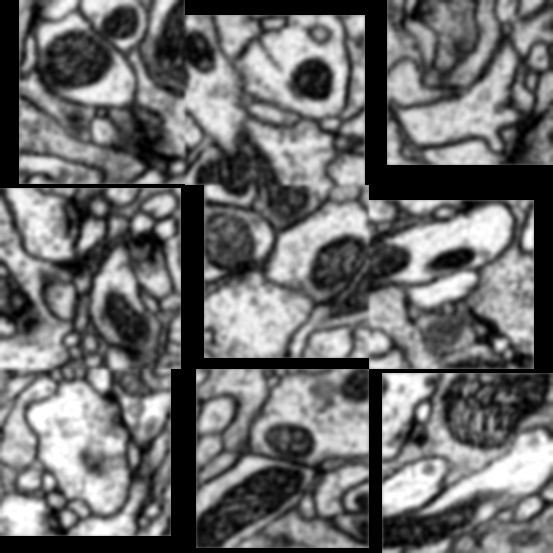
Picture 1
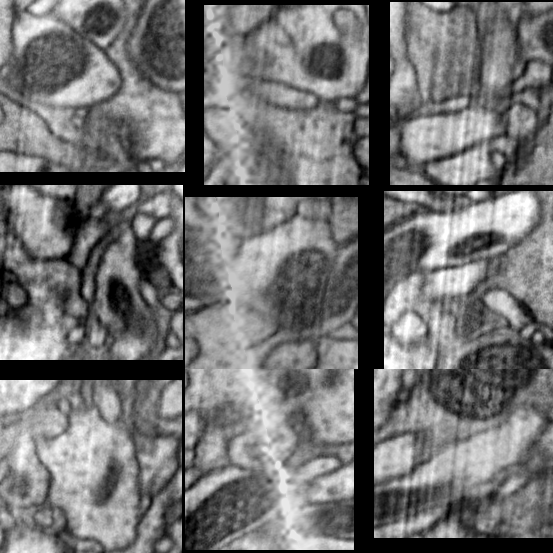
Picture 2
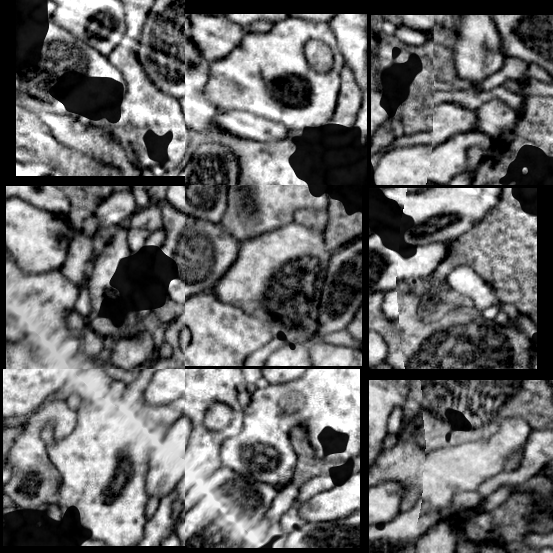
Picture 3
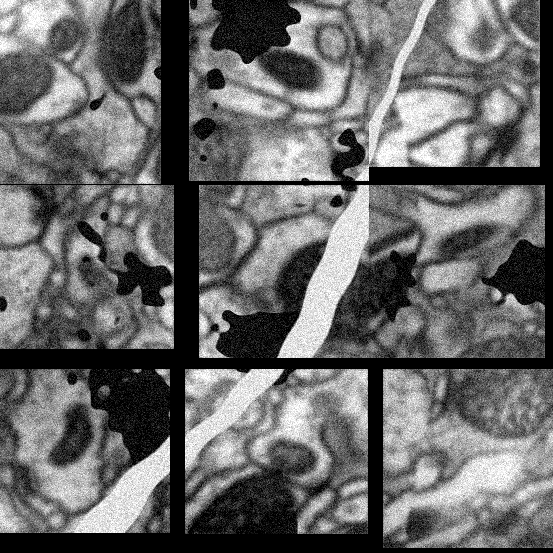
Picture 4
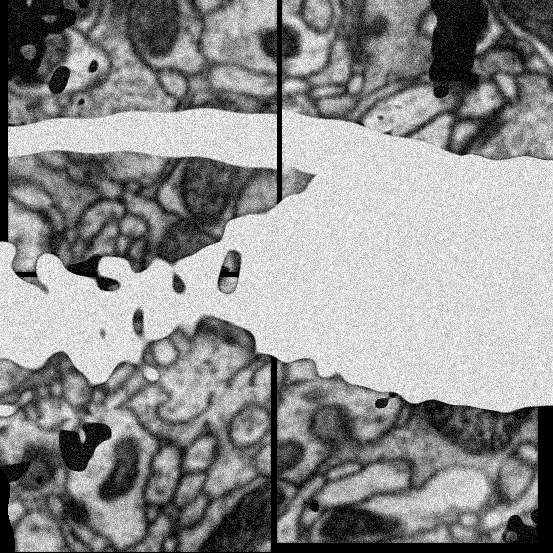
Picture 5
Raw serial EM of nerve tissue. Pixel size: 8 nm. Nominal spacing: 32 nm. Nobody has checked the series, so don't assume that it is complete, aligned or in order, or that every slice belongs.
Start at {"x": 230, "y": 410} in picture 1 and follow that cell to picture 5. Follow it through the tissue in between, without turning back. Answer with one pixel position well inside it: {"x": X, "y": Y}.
{"x": 200, "y": 456}

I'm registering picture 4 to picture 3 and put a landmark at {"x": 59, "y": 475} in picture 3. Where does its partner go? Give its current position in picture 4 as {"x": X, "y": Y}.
{"x": 12, "y": 435}

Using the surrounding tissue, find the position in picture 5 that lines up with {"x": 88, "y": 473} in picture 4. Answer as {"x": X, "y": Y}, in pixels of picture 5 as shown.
{"x": 135, "y": 509}

